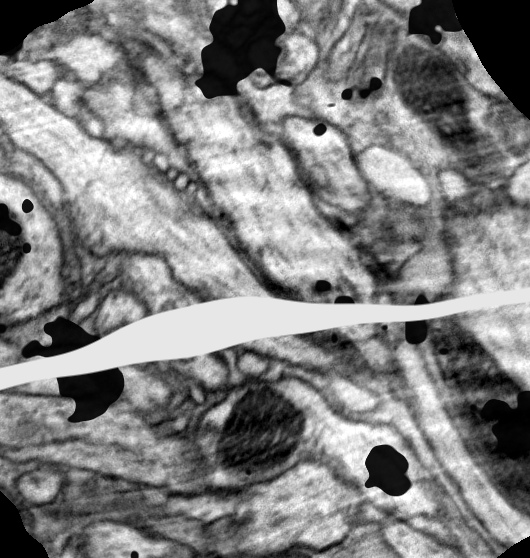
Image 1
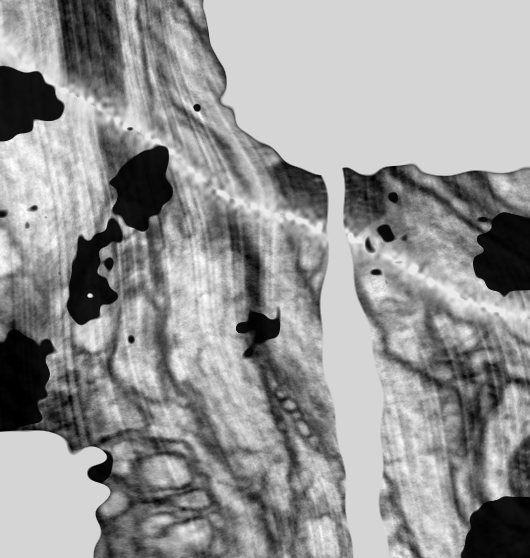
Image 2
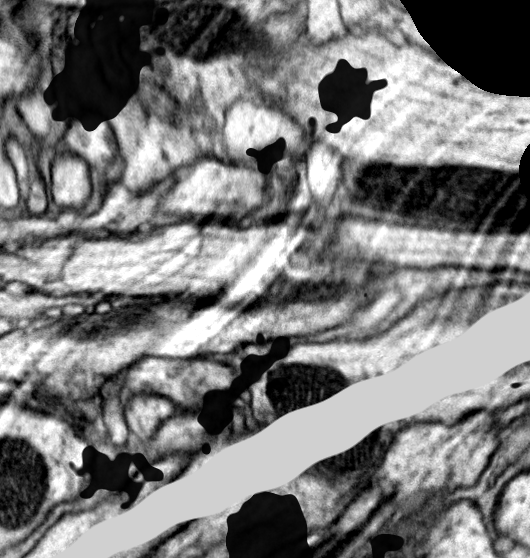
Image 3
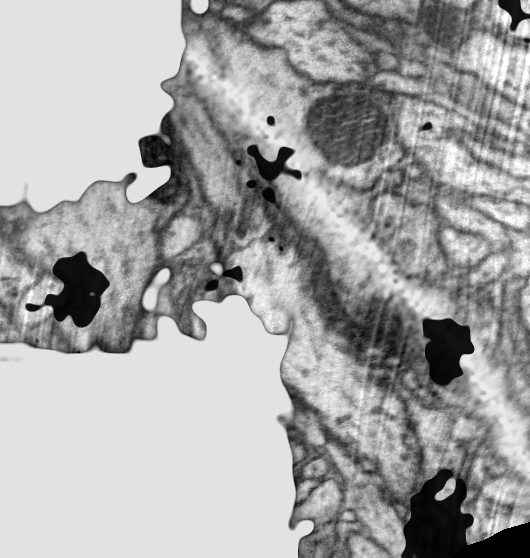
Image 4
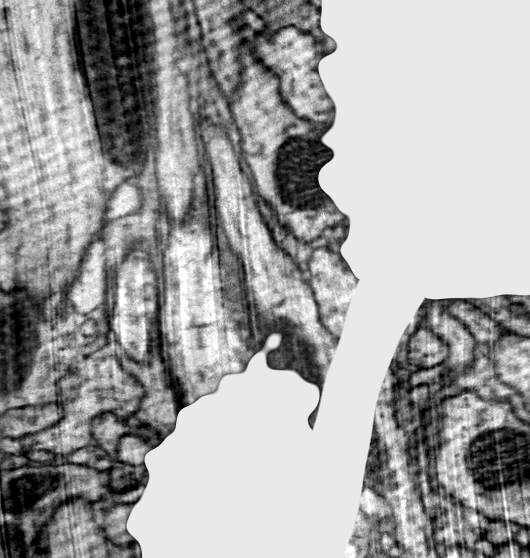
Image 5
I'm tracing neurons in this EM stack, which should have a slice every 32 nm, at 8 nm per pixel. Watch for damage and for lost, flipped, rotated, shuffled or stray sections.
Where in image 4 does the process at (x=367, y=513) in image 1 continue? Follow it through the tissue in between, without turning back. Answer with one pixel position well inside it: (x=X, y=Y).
(x=234, y=13)

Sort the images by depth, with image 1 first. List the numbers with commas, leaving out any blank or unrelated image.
1, 2, 3, 4, 5

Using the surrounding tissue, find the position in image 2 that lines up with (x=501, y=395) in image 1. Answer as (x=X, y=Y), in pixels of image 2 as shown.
(x=80, y=68)

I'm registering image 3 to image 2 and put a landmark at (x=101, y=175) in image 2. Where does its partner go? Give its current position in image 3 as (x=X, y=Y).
(x=364, y=155)

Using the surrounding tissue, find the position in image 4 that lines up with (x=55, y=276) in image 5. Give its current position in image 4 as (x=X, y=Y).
(x=127, y=329)

